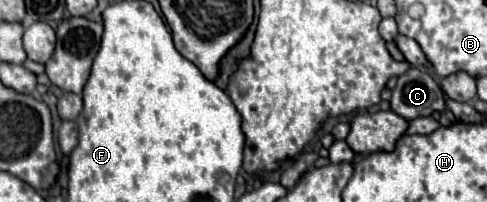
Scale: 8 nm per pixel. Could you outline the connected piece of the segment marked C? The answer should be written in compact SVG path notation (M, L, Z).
M415 67L407 69L393 89L391 111L405 117L407 121L417 117L431 117L435 111L443 113L447 109L445 95L435 79L427 71Z

